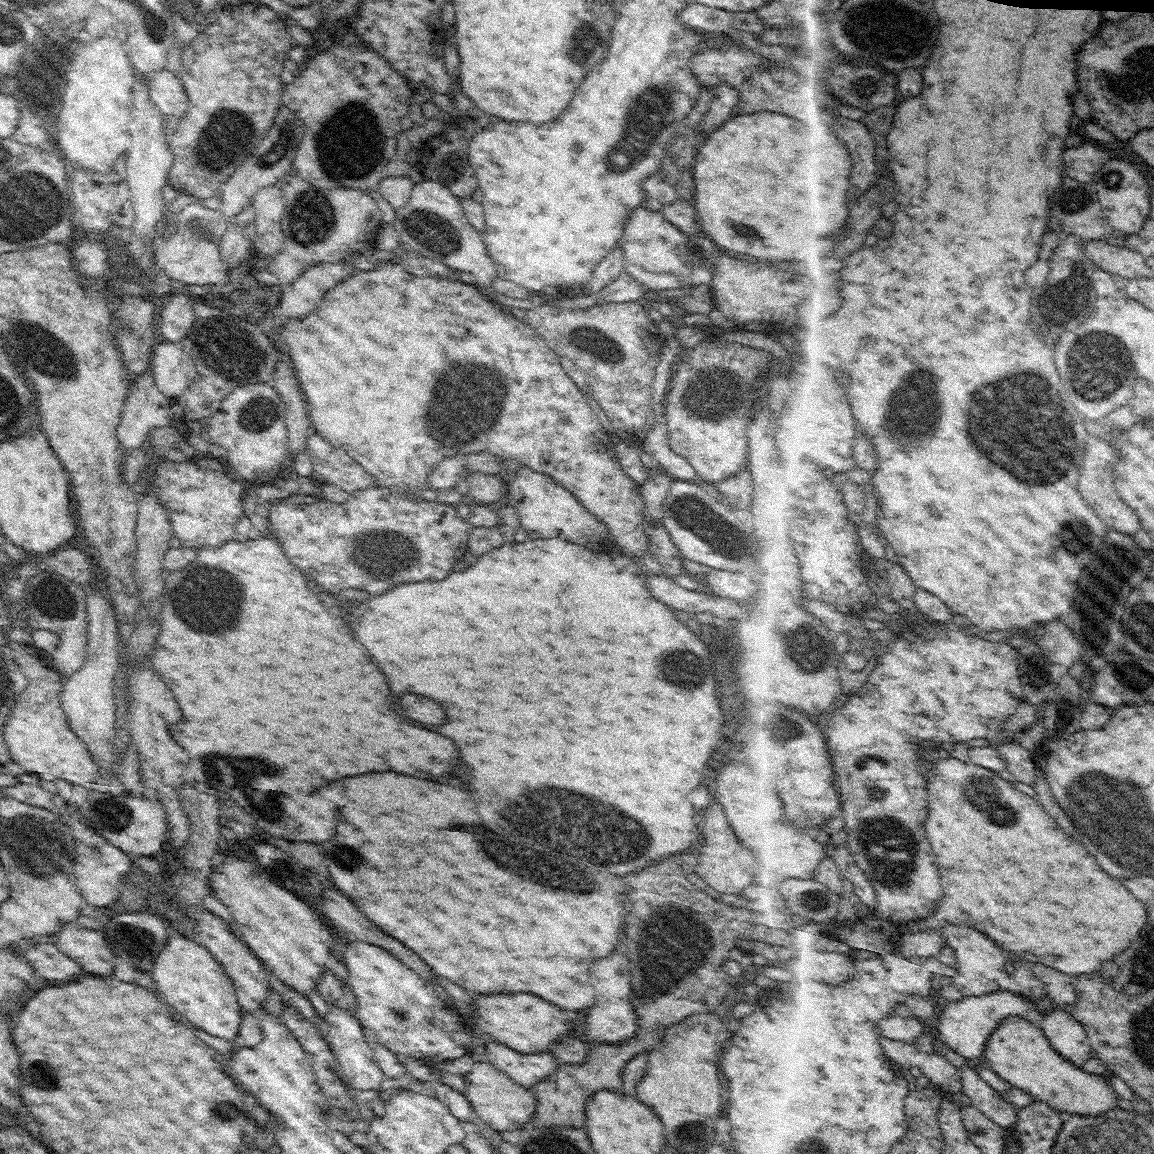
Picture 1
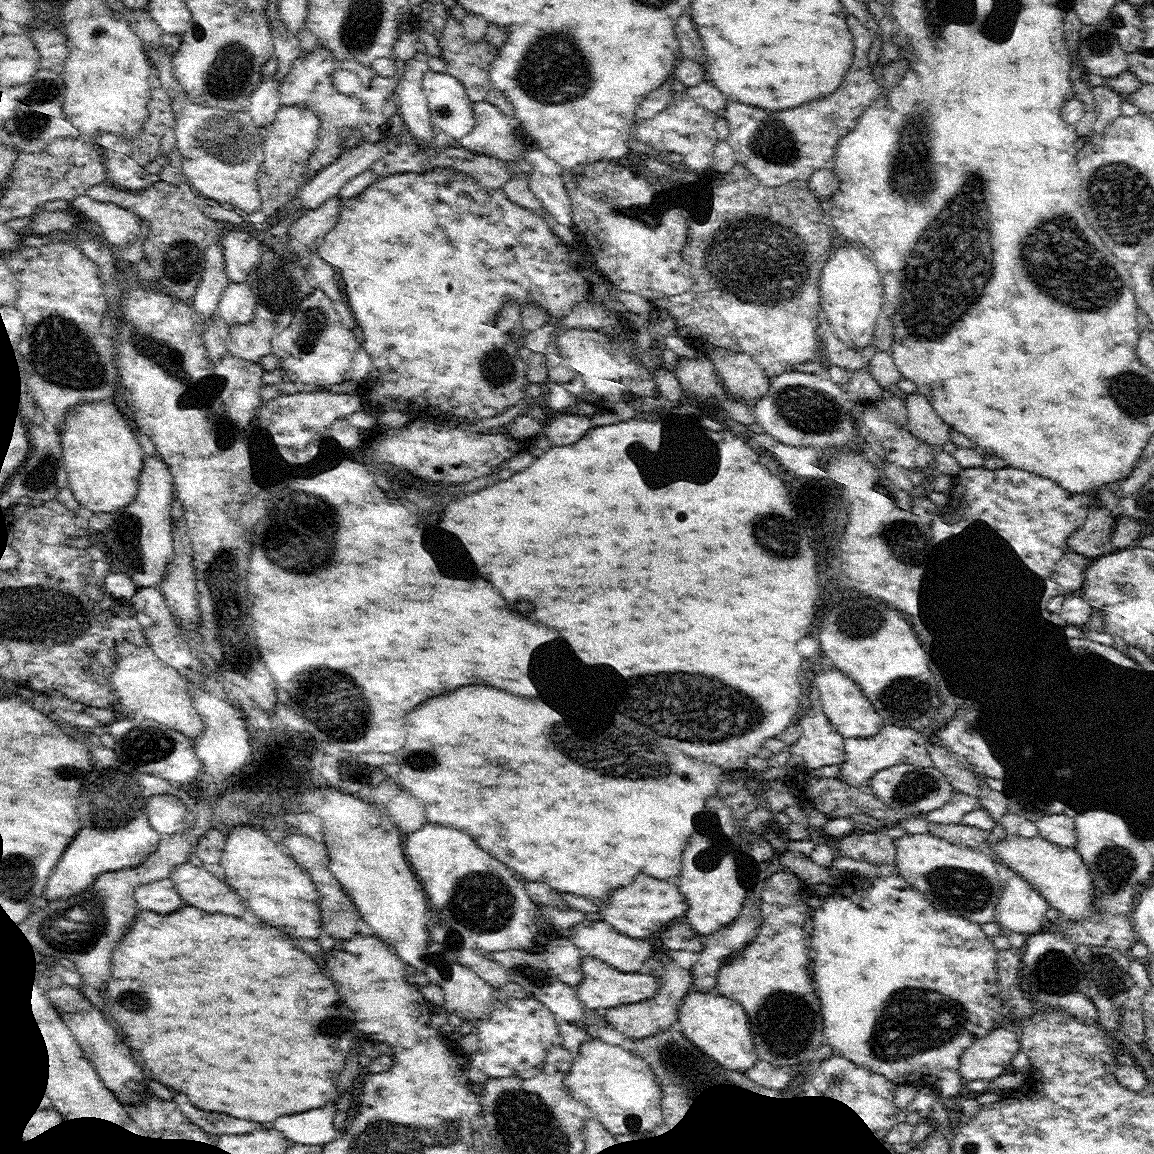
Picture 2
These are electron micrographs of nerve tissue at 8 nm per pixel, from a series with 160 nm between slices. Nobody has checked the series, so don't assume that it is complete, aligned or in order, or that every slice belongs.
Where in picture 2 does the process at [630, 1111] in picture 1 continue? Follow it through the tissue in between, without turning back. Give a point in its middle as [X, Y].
[718, 1025]

